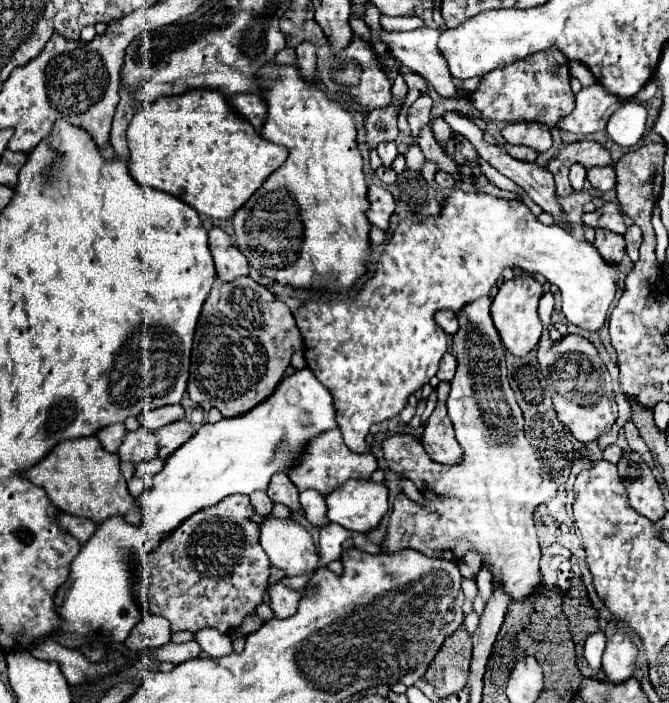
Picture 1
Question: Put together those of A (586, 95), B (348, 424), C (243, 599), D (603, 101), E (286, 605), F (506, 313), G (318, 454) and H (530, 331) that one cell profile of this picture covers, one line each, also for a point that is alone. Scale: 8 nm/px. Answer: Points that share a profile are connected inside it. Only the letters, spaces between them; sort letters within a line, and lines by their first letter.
A D
B
C
E
F H
G

